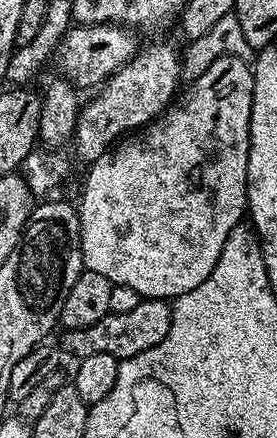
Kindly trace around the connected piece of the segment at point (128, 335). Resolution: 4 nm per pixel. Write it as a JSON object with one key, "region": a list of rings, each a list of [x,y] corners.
{"region":[[[143,299],[140,305],[136,305],[136,309],[131,309],[128,313],[105,315],[96,321],[96,325],[84,329],[63,330],[60,347],[65,354],[67,351],[78,359],[92,357],[92,353],[109,353],[121,361],[136,357],[136,353],[144,353],[144,349],[152,349],[152,345],[160,345],[160,341],[168,337],[168,329],[172,329],[171,304],[164,299]]]}

